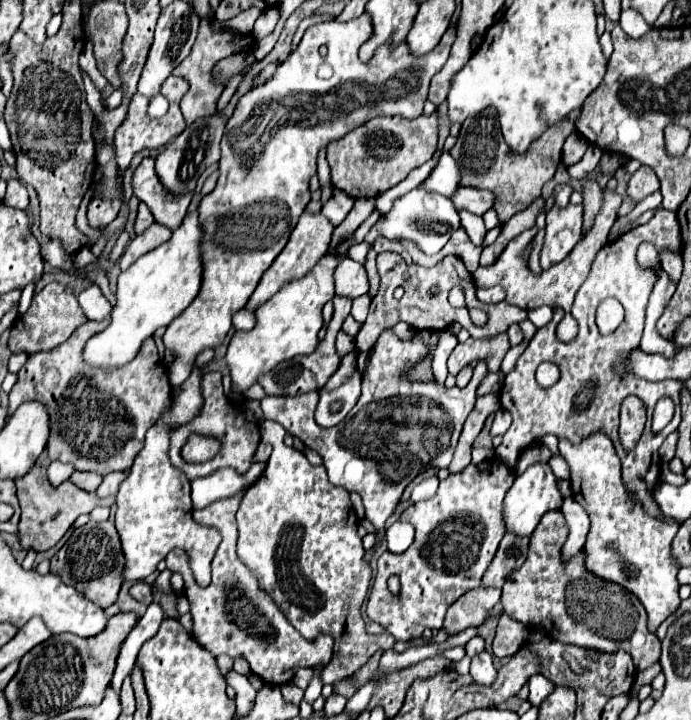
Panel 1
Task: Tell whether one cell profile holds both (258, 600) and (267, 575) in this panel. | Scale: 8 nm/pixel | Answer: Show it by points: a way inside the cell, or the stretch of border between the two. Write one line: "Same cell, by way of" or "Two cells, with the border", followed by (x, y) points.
Two cells, with the border (237, 550), (237, 556), (253, 572), (258, 580), (260, 589), (263, 589), (274, 600), (278, 609), (282, 611), (286, 619), (291, 623)

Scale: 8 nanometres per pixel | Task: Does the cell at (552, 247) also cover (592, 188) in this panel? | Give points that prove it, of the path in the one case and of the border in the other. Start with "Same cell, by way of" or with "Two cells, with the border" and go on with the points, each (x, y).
Two cells, with the border (582, 238), (583, 216), (585, 213), (585, 207), (583, 203)

